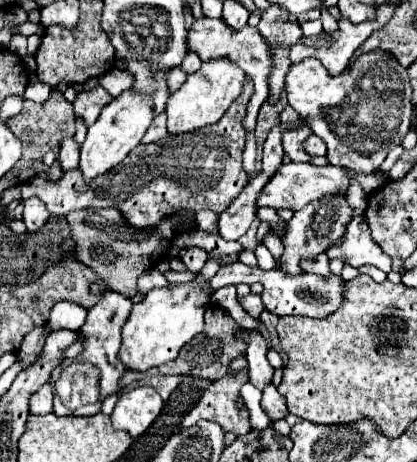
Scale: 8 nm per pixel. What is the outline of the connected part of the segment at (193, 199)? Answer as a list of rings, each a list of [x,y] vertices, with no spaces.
[[[247,79],[245,85],[247,87],[243,87],[243,93],[231,103],[229,111],[221,117],[219,123],[185,135],[167,133],[163,141],[151,145],[139,143],[121,165],[111,169],[111,173],[103,173],[103,177],[95,177],[95,181],[89,183],[83,181],[79,167],[67,171],[53,185],[47,185],[47,181],[41,177],[33,177],[21,185],[23,199],[33,195],[39,197],[43,203],[47,203],[47,209],[55,219],[65,217],[73,209],[115,207],[123,213],[127,223],[139,229],[153,227],[161,217],[183,209],[211,209],[215,213],[225,211],[249,183],[249,177],[241,167],[241,155],[245,149],[245,129],[241,119],[245,117],[247,101],[253,95],[251,79]]]

